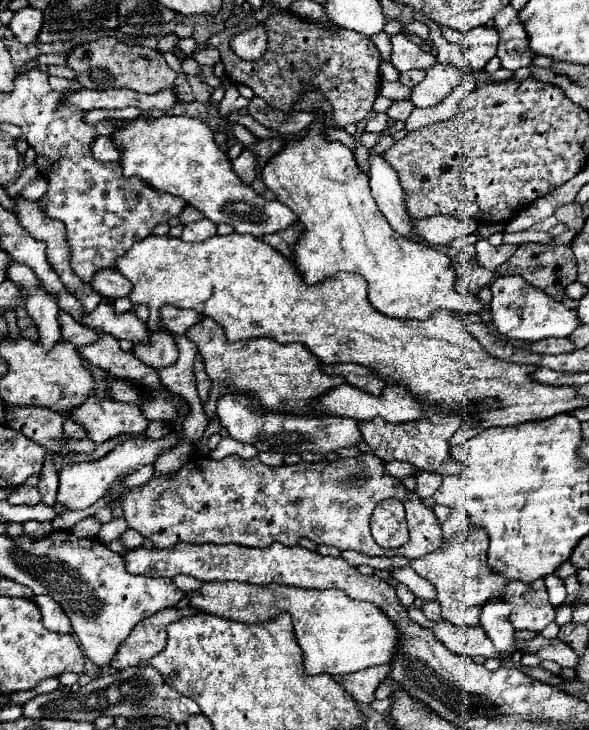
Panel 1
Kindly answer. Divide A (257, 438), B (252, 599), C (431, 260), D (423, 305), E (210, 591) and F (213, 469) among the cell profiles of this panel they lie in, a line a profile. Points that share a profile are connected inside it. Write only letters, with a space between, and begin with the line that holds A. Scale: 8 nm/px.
A
B E
C D
F

